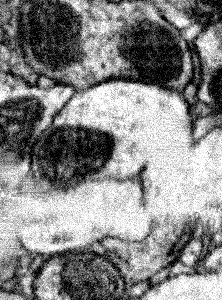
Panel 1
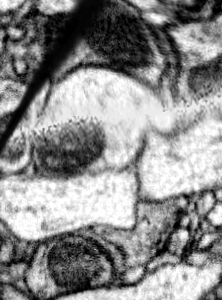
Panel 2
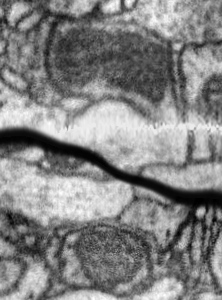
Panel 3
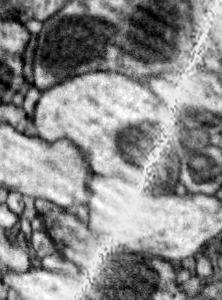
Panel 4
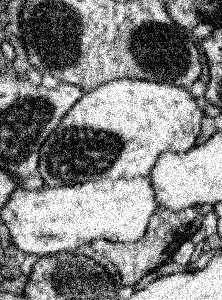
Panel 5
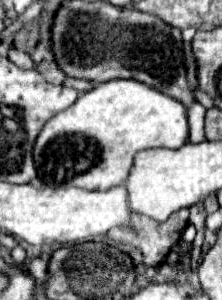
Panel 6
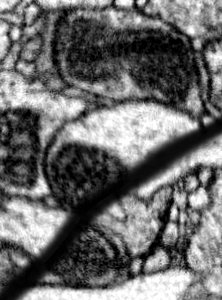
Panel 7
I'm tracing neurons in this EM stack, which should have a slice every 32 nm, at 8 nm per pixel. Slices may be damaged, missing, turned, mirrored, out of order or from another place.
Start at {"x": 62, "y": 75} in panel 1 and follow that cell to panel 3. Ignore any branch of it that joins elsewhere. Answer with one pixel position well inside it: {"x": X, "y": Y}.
{"x": 84, "y": 57}

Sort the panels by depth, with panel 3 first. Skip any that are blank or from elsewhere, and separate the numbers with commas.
3, 6, 7, 4, 2, 1, 5

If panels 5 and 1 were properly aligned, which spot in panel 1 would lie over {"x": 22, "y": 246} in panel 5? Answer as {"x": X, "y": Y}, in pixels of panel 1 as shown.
{"x": 28, "y": 246}

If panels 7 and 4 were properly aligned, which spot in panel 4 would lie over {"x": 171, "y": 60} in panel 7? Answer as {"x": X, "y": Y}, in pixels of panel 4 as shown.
{"x": 63, "y": 43}

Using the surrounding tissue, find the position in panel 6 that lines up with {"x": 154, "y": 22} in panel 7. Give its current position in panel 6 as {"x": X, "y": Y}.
{"x": 149, "y": 16}

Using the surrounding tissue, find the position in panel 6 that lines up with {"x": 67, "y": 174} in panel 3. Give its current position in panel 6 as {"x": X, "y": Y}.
{"x": 57, "y": 189}

